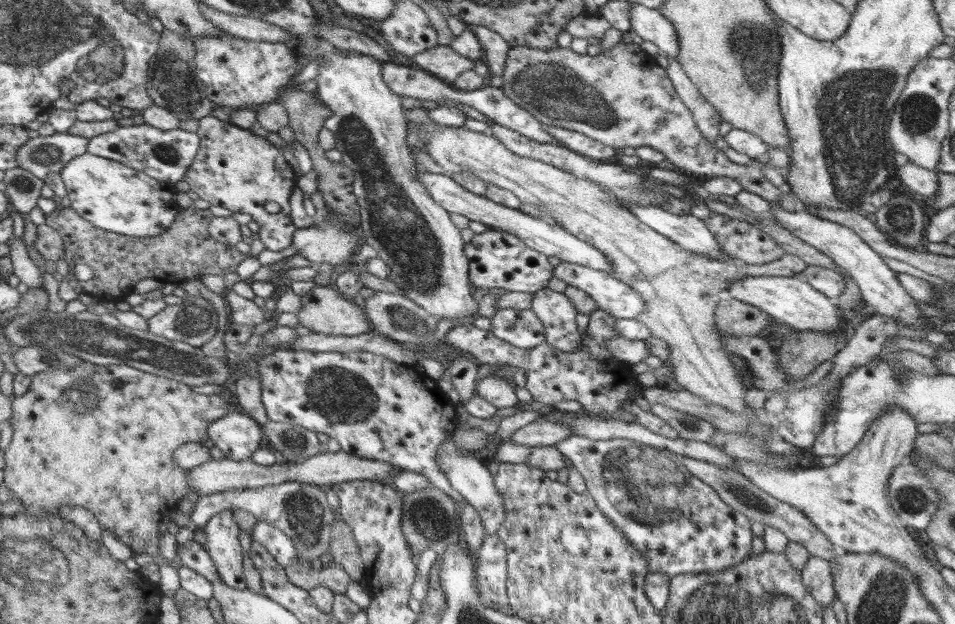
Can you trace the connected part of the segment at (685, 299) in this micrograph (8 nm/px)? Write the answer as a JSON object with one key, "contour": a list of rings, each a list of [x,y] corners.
{"contour":[[[408,120],[406,128],[408,133],[416,132],[420,136],[428,156],[446,175],[470,173],[485,185],[512,192],[522,205],[531,205],[545,213],[570,235],[605,255],[612,262],[611,275],[640,294],[645,310],[635,320],[650,328],[651,337],[668,344],[670,363],[667,364],[674,368],[674,380],[682,384],[682,389],[710,404],[722,406],[730,414],[750,422],[760,421],[761,412],[754,411],[744,401],[750,388],[749,372],[722,347],[722,335],[715,322],[715,309],[721,300],[718,296],[728,290],[730,282],[748,276],[800,276],[806,268],[802,258],[784,253],[766,264],[742,263],[740,259],[735,259],[734,263],[712,260],[682,249],[643,224],[630,210],[623,208],[610,191],[604,192],[598,184],[541,160],[518,156],[487,131],[474,132],[465,126],[449,127],[430,121],[414,125]]]}

